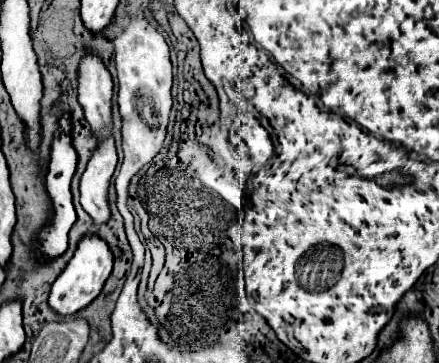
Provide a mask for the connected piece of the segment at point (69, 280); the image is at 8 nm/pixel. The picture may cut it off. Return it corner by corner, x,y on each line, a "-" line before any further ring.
96,235
84,237
80,241
74,257
68,261
68,265
64,267
60,277
54,281
48,305
52,307
52,311
56,311
62,317
78,313
80,309
88,307
100,295
110,273
112,273
112,253
110,253
108,245
102,239
98,239

